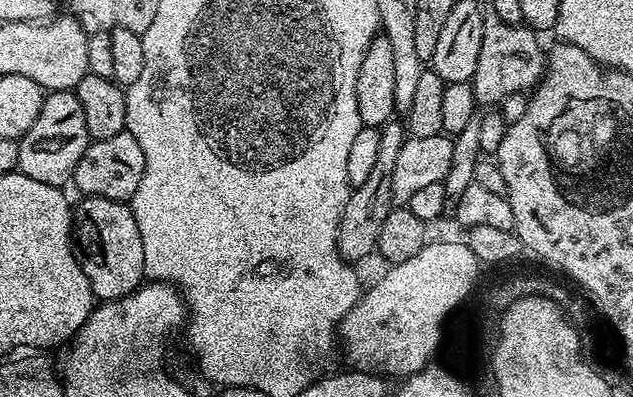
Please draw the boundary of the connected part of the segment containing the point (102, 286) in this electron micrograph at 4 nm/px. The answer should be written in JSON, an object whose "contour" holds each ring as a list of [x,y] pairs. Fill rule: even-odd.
{"contour":[[[86,196],[79,206],[72,210],[72,245],[74,255],[78,257],[84,276],[88,276],[88,284],[92,288],[95,299],[102,302],[114,302],[117,298],[127,298],[133,290],[143,285],[144,244],[140,244],[140,228],[136,228],[136,216],[130,211],[129,205],[116,200],[108,200],[100,196]]]}

